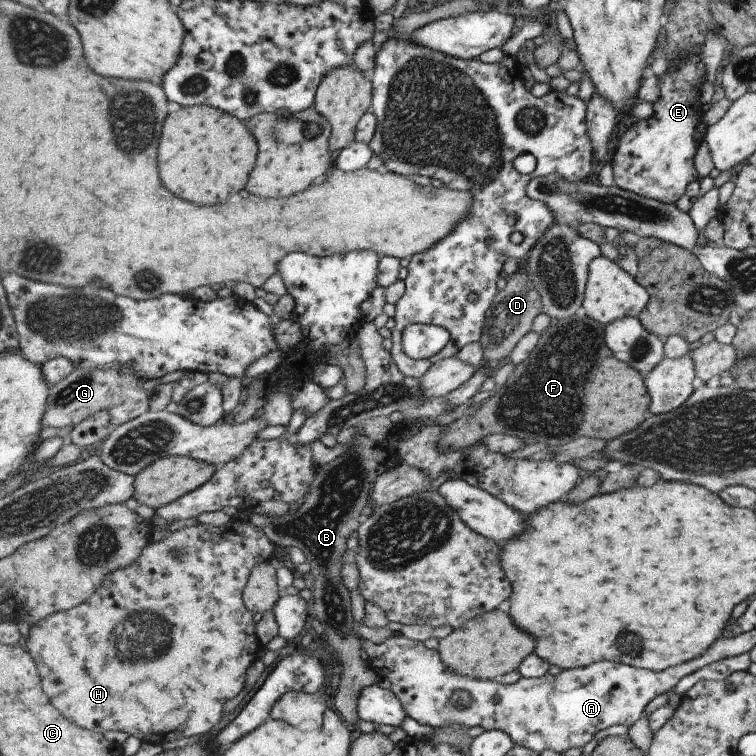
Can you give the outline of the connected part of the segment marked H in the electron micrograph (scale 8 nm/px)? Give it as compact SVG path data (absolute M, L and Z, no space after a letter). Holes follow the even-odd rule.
M230 519L230 521L221 526L213 526L213 525L196 525L186 527L176 532L171 532L165 538L165 540L161 540L159 544L152 544L151 548L145 548L143 550L143 554L139 556L139 560L135 562L135 564L131 564L129 568L121 568L121 570L117 570L117 572L113 572L113 574L109 574L107 578L105 578L105 582L97 588L97 592L93 594L92 598L89 600L85 600L83 604L79 604L79 606L75 606L75 608L70 608L69 610L61 610L61 612L55 612L55 614L51 614L51 616L47 616L47 618L43 618L41 622L37 622L35 626L30 626L29 635L27 640L24 642L24 645L27 647L28 651L31 653L31 656L35 656L35 662L38 665L38 669L40 670L40 674L42 676L43 688L45 688L45 692L51 696L51 700L53 700L53 704L70 720L74 721L75 724L78 724L80 727L86 728L87 730L105 732L105 730L121 730L126 732L128 736L134 736L138 738L143 743L154 743L154 744L163 744L165 740L172 740L178 738L191 738L191 736L203 736L203 734L209 734L211 730L213 730L213 726L215 726L219 720L221 720L221 715L223 714L223 710L225 710L225 702L227 700L233 700L233 698L237 698L241 692L243 692L243 688L245 686L245 680L247 680L247 670L249 670L249 666L255 662L260 656L258 651L261 650L263 644L259 640L258 636L258 628L255 624L255 620L253 620L253 613L250 609L247 608L245 601L243 600L244 591L249 582L251 572L254 571L254 568L258 566L258 564L267 562L271 558L271 554L273 554L273 550L275 550L275 546L273 546L273 541L269 540L267 536L265 536L265 532L261 530L255 523L251 520L244 522L243 520L235 520ZM157 656L163 656L163 658L159 658L159 660L153 660L151 664L139 664L139 660L149 660L149 658L157 658Z

